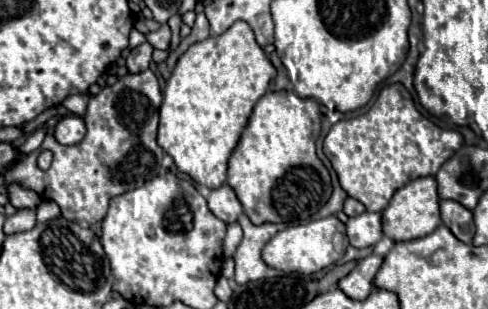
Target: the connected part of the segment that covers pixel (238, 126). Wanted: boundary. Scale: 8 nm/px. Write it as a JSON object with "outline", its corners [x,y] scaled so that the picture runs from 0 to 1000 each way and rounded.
{"outline":[[[482,68],[449,120],[428,120],[391,146],[363,197],[342,275],[334,288],[334,333],[326,346],[326,469],[355,508],[367,553],[383,560],[400,592],[428,612],[453,605],[465,579],[465,521],[482,482],[498,411],[523,346],[523,333],[547,301],[555,256],[564,249],[559,204],[543,184],[539,159],[523,133],[514,87],[502,68]]]}

